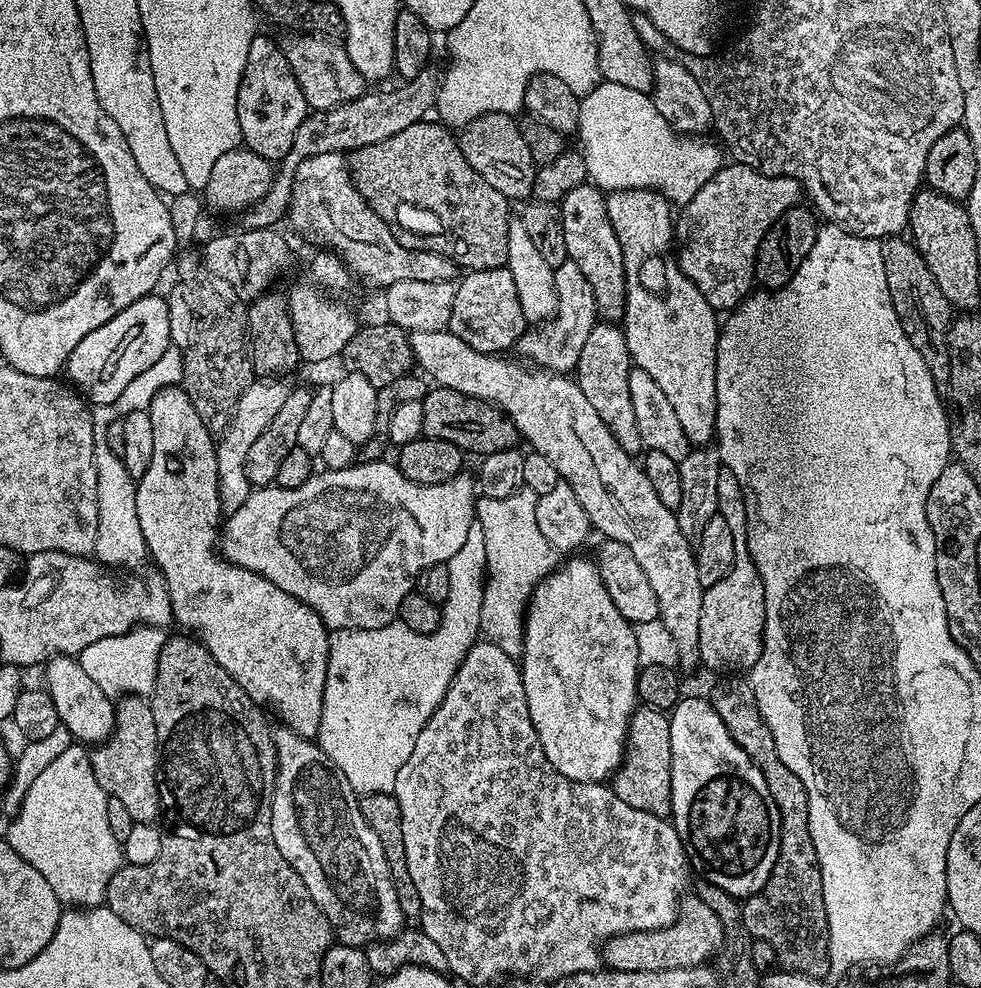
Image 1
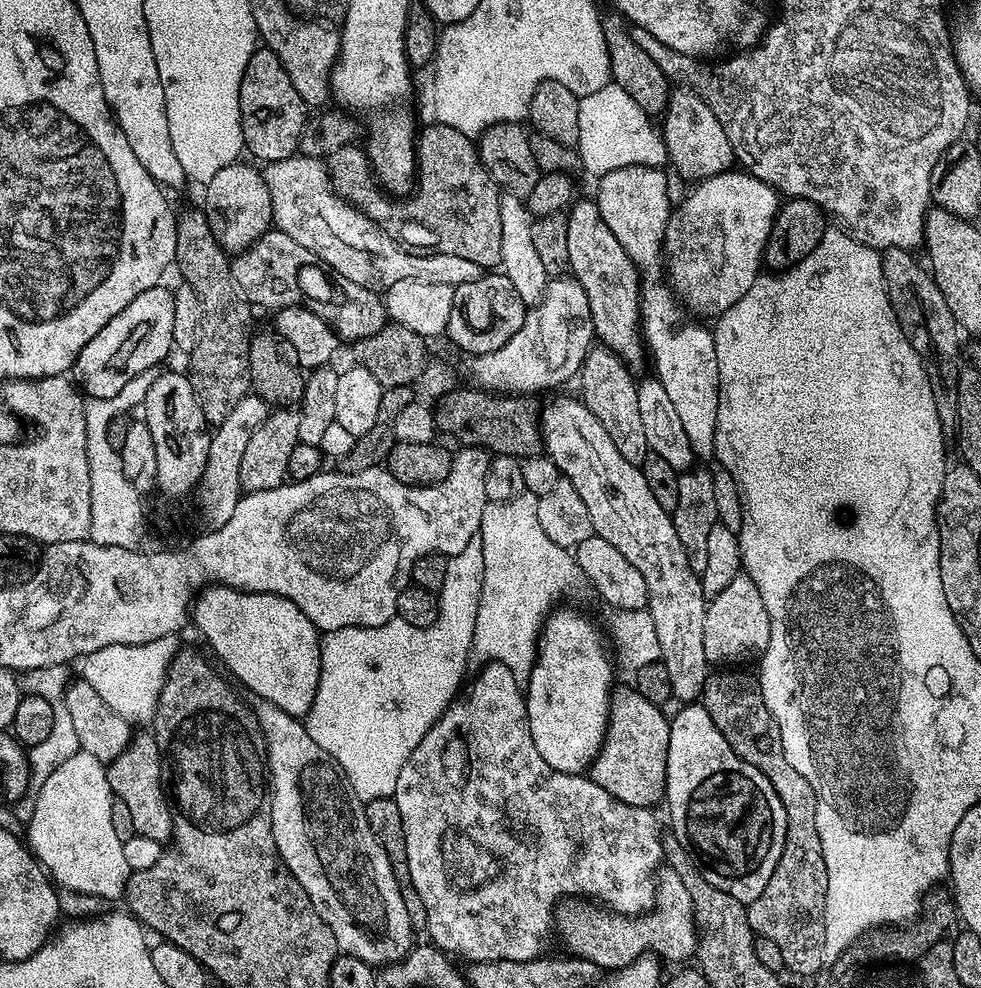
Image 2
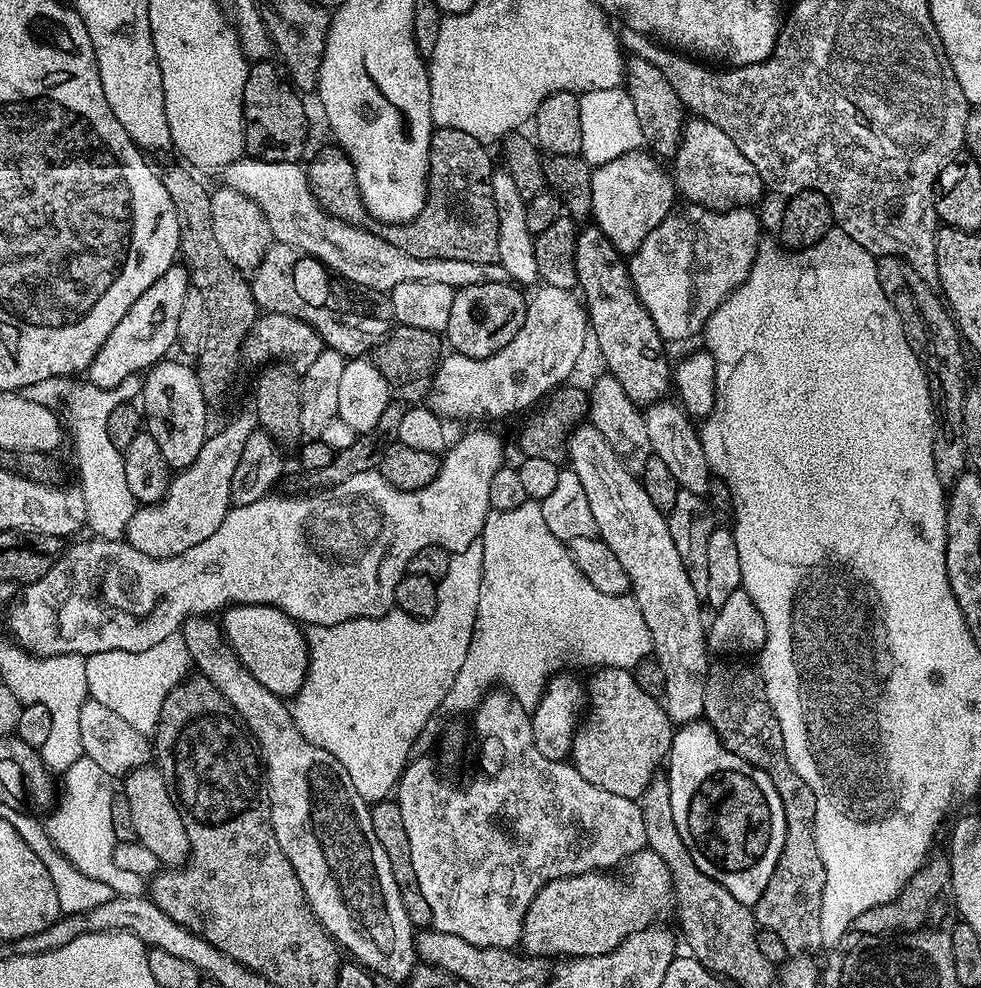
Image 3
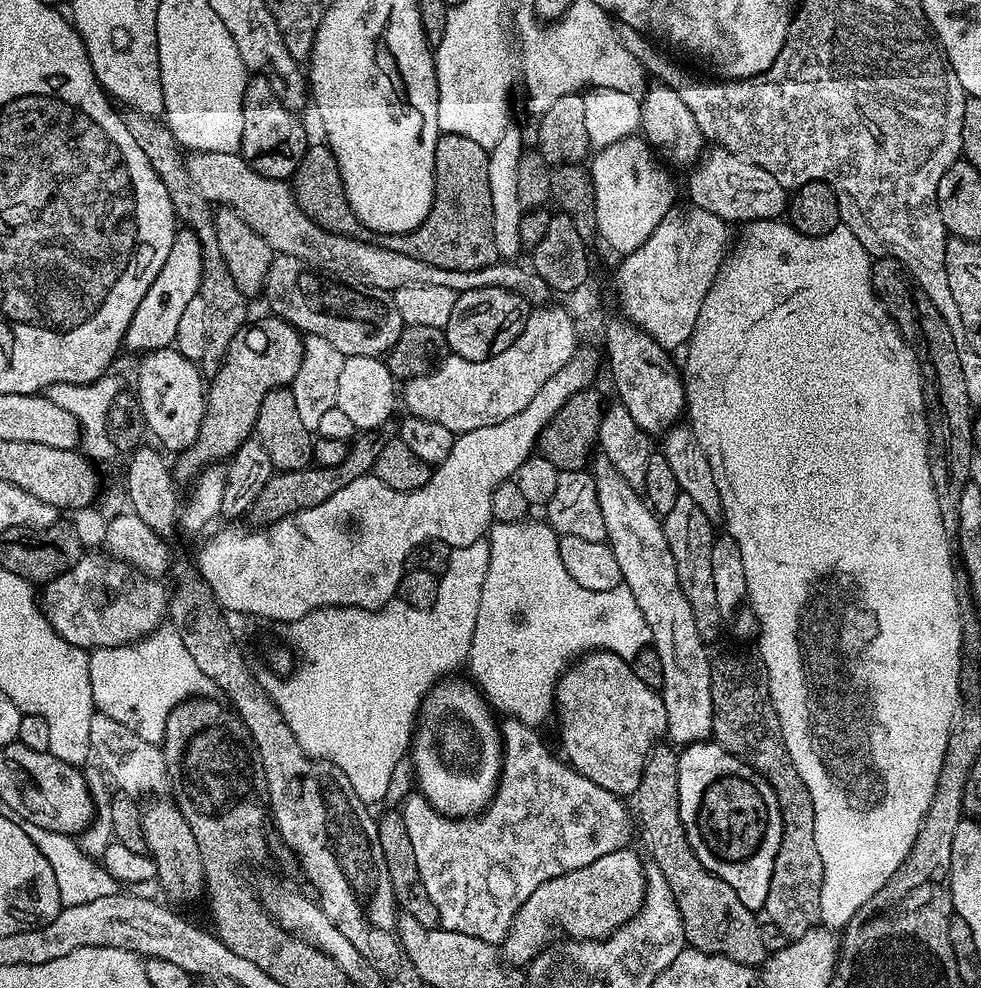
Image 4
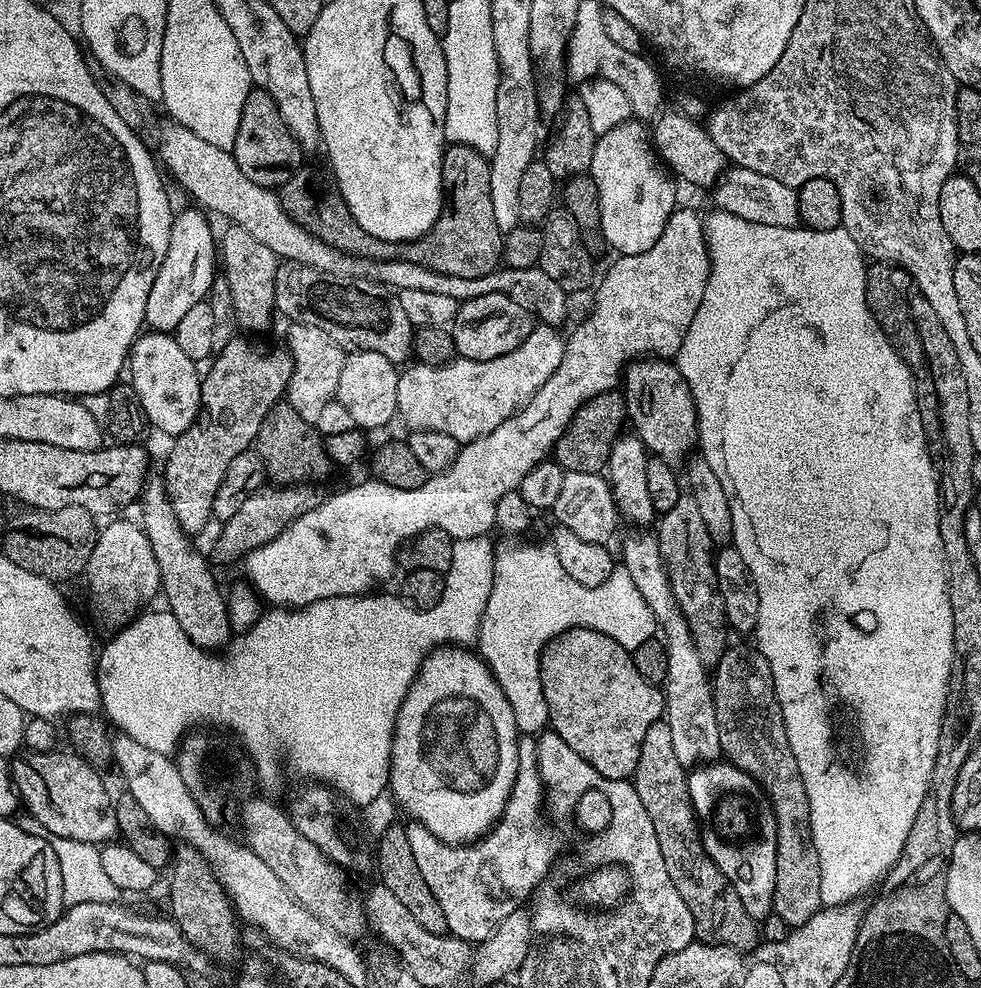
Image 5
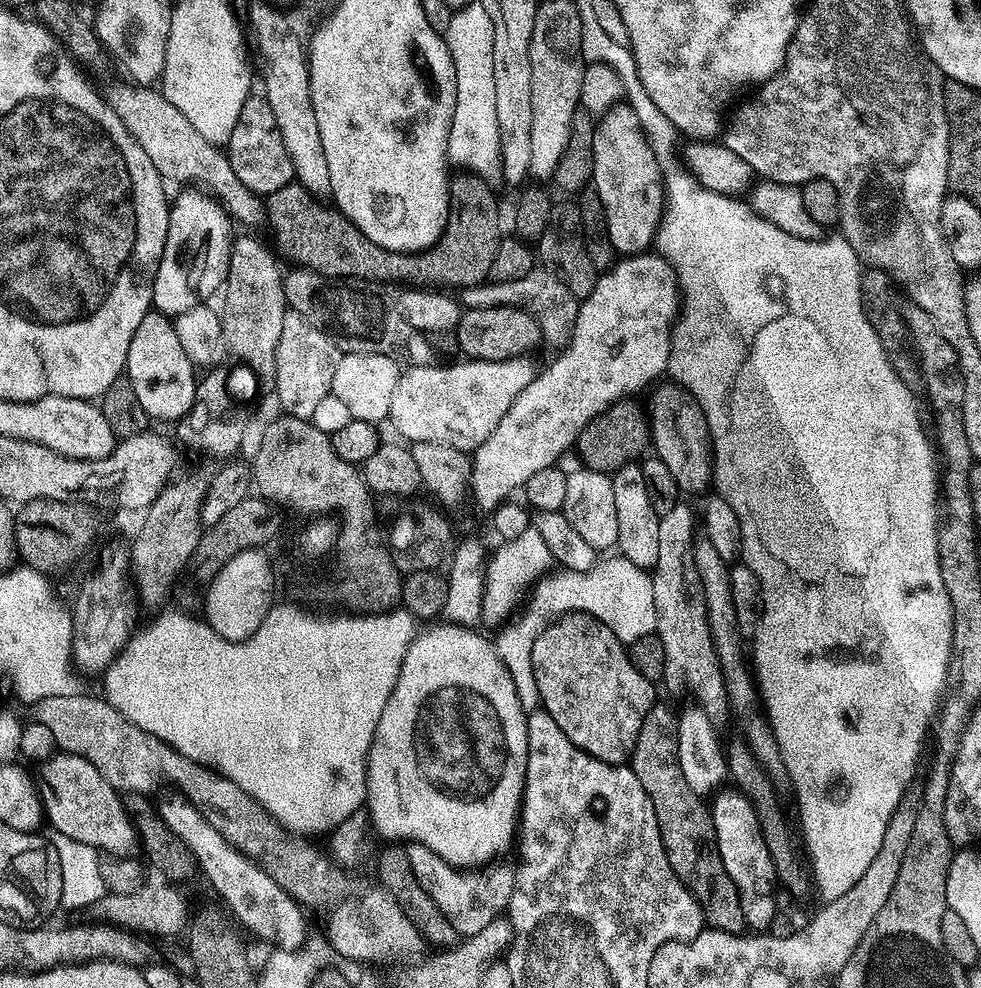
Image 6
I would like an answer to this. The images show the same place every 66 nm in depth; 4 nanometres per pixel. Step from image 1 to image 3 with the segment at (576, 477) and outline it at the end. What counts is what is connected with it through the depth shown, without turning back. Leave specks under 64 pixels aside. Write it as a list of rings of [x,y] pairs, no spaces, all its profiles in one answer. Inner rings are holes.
[[[584,422],[572,429],[566,445],[566,460],[572,472],[578,474],[578,482],[582,482],[582,490],[586,490],[590,511],[594,514],[597,537],[604,540],[606,546],[614,550],[618,562],[622,562],[628,575],[630,595],[638,602],[638,610],[642,610],[642,618],[646,618],[654,658],[666,674],[666,690],[662,697],[664,712],[673,725],[692,724],[695,720],[701,719],[704,714],[710,649],[706,639],[706,616],[704,618],[700,613],[702,596],[694,590],[694,585],[690,582],[690,574],[686,574],[686,566],[682,566],[678,546],[674,546],[674,538],[670,538],[667,515],[654,507],[654,502],[650,502],[646,490],[640,484],[639,475],[632,473],[619,461],[617,454],[614,454],[614,450],[606,442],[606,438],[602,438],[602,434],[598,434],[598,430],[592,427],[591,423]]]

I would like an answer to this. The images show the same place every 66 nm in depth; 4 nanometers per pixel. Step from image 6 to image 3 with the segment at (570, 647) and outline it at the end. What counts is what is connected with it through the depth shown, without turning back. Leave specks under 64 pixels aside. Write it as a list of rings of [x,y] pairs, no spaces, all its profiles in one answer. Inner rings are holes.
[[[601,667],[592,676],[592,681],[586,684],[586,719],[577,727],[576,737],[572,740],[572,751],[570,753],[570,762],[578,770],[578,774],[582,774],[582,778],[586,778],[586,782],[590,782],[590,786],[598,786],[598,790],[606,790],[610,794],[618,794],[618,798],[630,798],[639,801],[640,795],[650,786],[650,782],[661,771],[662,765],[668,759],[668,751],[672,749],[672,738],[674,735],[674,725],[664,712],[664,705],[657,697],[646,694],[646,690],[642,690],[642,686],[638,686],[635,675],[627,668],[606,668]]]

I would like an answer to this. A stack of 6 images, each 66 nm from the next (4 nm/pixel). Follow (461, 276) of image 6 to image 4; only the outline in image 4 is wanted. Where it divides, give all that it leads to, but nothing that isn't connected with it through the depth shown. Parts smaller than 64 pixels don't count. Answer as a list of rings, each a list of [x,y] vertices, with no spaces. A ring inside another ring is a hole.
[[[441,134],[436,143],[436,197],[430,214],[412,232],[379,233],[380,247],[394,250],[394,254],[407,254],[410,258],[418,258],[418,262],[430,262],[430,266],[442,266],[442,270],[478,270],[482,266],[497,263],[501,257],[498,254],[498,246],[494,246],[488,153],[489,149],[478,146],[478,142],[470,138],[462,138],[462,134]],[[313,143],[308,147],[298,170],[290,177],[292,193],[296,195],[298,206],[327,232],[333,232],[339,236],[354,236],[357,240],[371,241],[374,233],[363,227],[354,214],[354,210],[350,210],[350,202],[346,198],[346,190],[334,154],[328,149],[327,143],[319,143]]]

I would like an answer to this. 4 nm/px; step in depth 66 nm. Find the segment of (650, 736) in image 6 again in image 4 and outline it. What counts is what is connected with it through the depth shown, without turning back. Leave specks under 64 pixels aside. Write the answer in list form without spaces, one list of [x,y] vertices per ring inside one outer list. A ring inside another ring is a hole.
[[[671,743],[657,744],[648,755],[642,782],[638,786],[638,790],[632,793],[630,804],[634,809],[634,818],[639,829],[641,826],[644,830],[644,838],[648,842],[648,850],[652,854],[651,861],[662,870],[666,882],[670,882],[670,890],[674,894],[674,900],[678,902],[678,910],[682,914],[685,941],[699,952],[705,952],[711,956],[725,956],[739,964],[763,965],[766,953],[762,946],[761,921],[758,919],[757,913],[746,910],[746,906],[742,906],[738,894],[734,894],[734,890],[730,890],[730,886],[726,886],[726,882],[722,882],[722,878],[708,872],[706,866],[702,866],[702,862],[698,862],[690,842],[686,838],[686,830],[682,826],[682,818],[678,810],[678,752]]]

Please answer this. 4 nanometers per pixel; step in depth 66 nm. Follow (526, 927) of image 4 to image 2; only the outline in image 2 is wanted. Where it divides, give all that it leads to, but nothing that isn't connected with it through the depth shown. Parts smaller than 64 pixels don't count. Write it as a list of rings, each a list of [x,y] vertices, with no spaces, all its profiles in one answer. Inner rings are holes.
[[[670,867],[659,873],[656,885],[658,903],[638,916],[621,916],[596,902],[568,898],[554,913],[554,932],[564,939],[573,957],[594,962],[597,969],[615,970],[645,954],[655,954],[661,961],[688,960],[696,954],[698,929],[696,911],[682,878]]]

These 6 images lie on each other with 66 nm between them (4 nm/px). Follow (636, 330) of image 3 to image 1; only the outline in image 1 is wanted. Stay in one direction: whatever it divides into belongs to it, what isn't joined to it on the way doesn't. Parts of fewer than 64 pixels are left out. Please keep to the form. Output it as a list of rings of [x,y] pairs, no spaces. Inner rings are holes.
[[[591,182],[574,186],[559,202],[562,218],[562,234],[566,234],[566,254],[569,260],[582,270],[586,282],[590,282],[590,290],[594,290],[594,302],[597,313],[605,321],[616,322],[624,315],[626,306],[626,270],[622,262],[622,246],[618,246],[618,234],[614,234],[614,226],[610,226],[610,214],[605,193]]]

